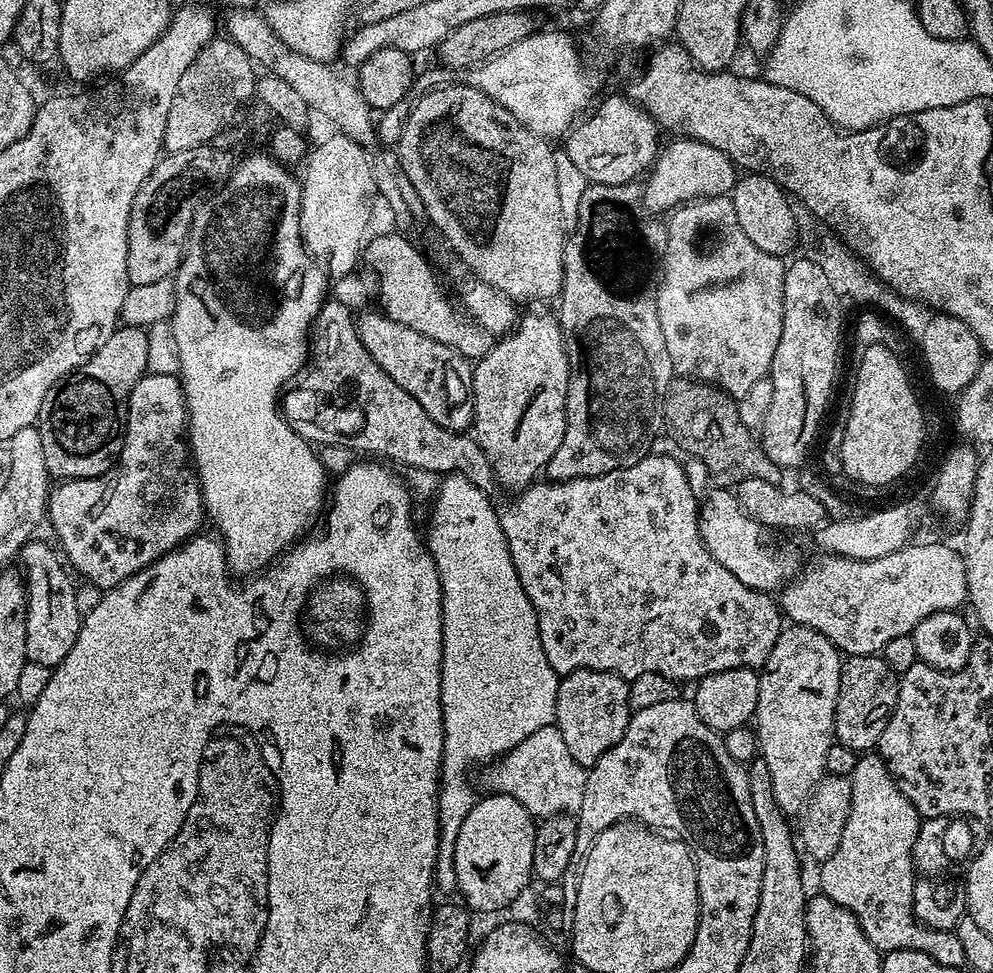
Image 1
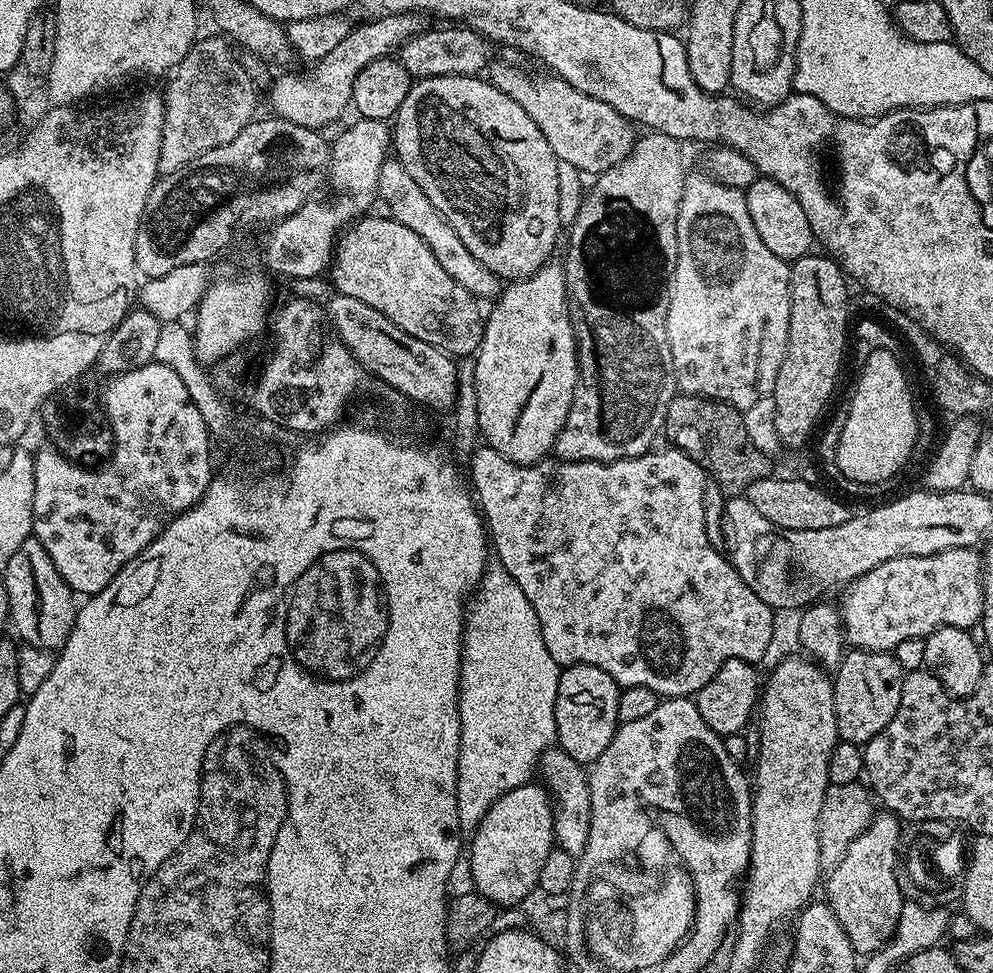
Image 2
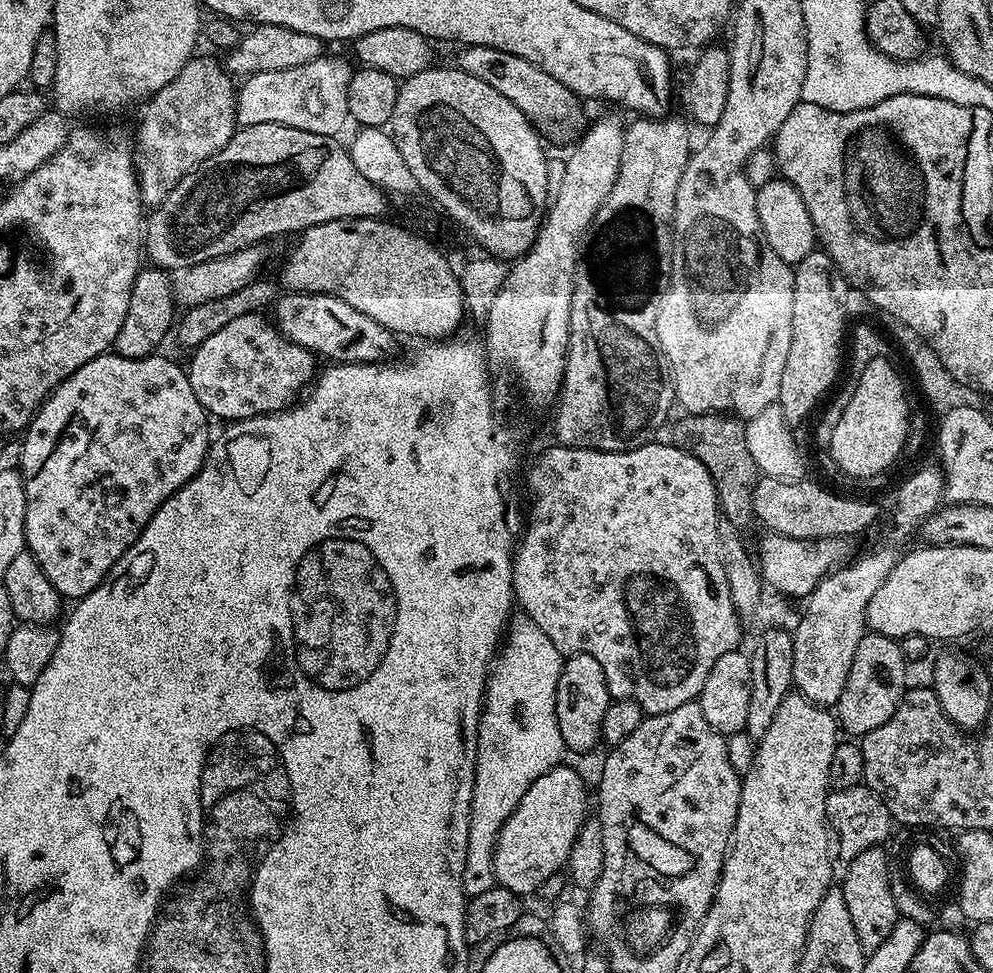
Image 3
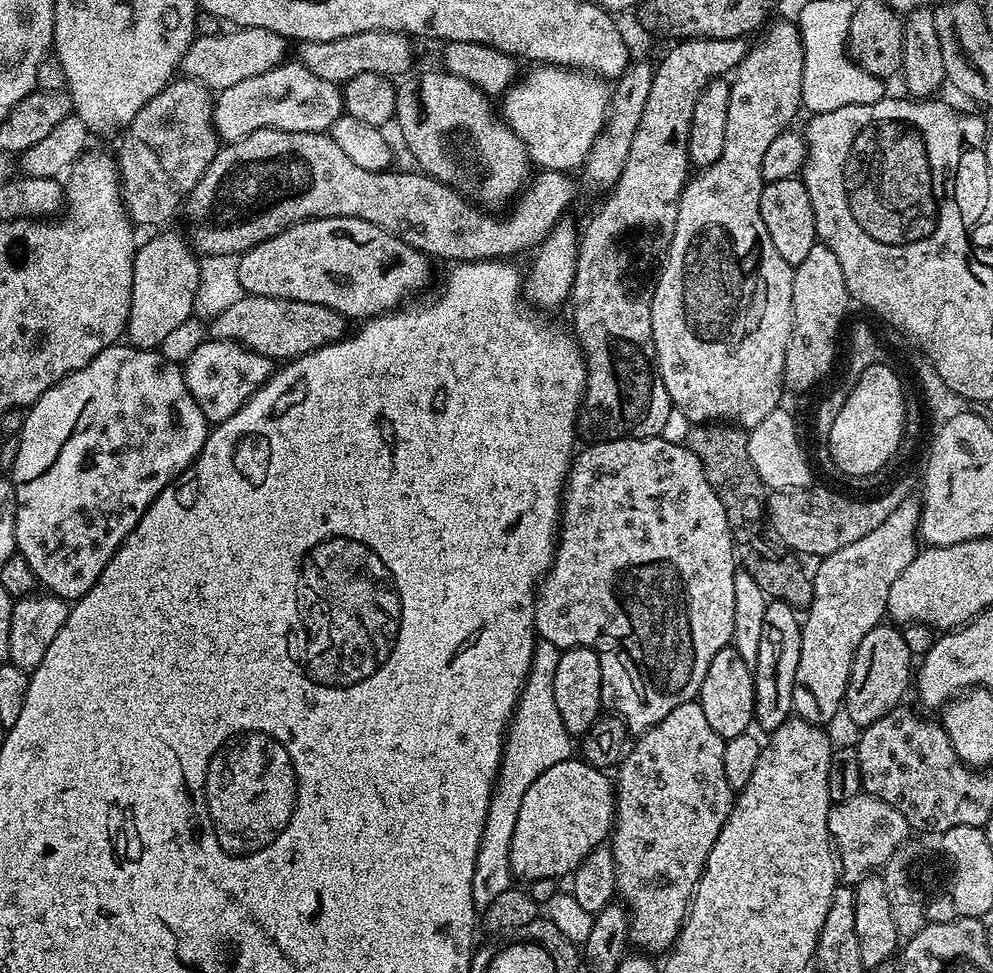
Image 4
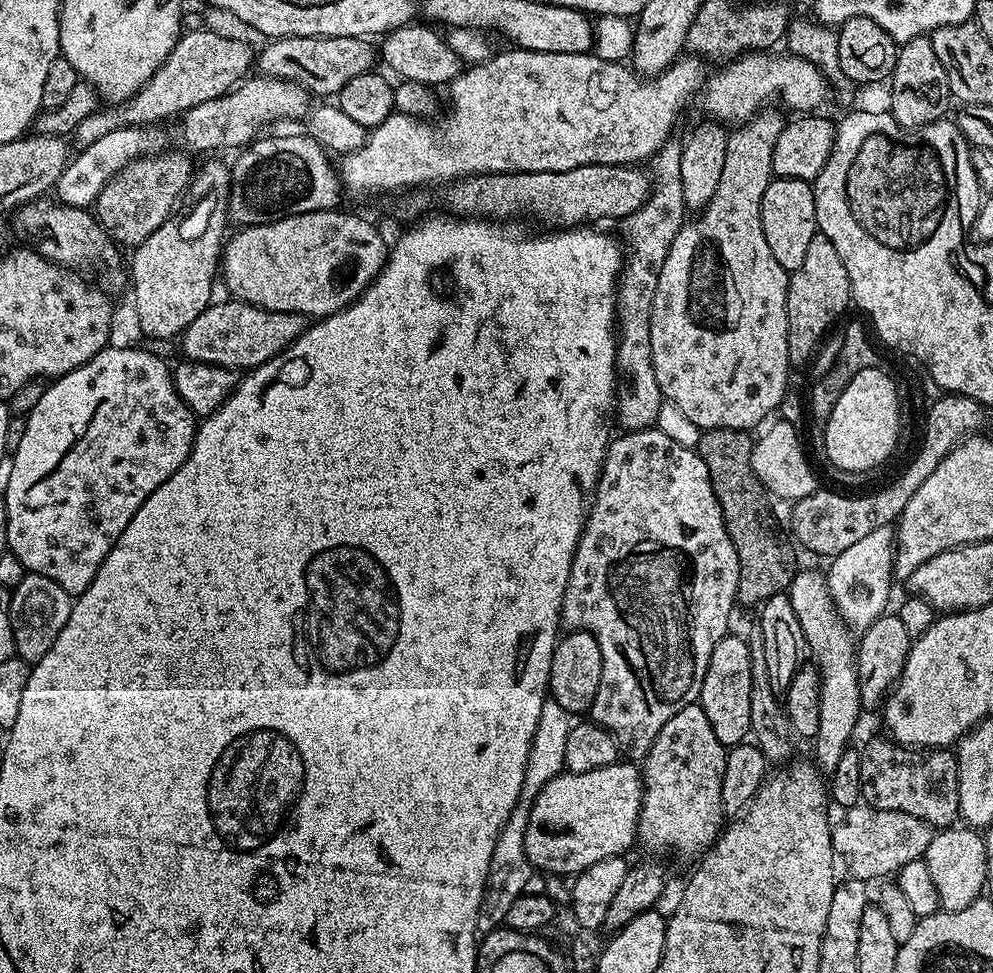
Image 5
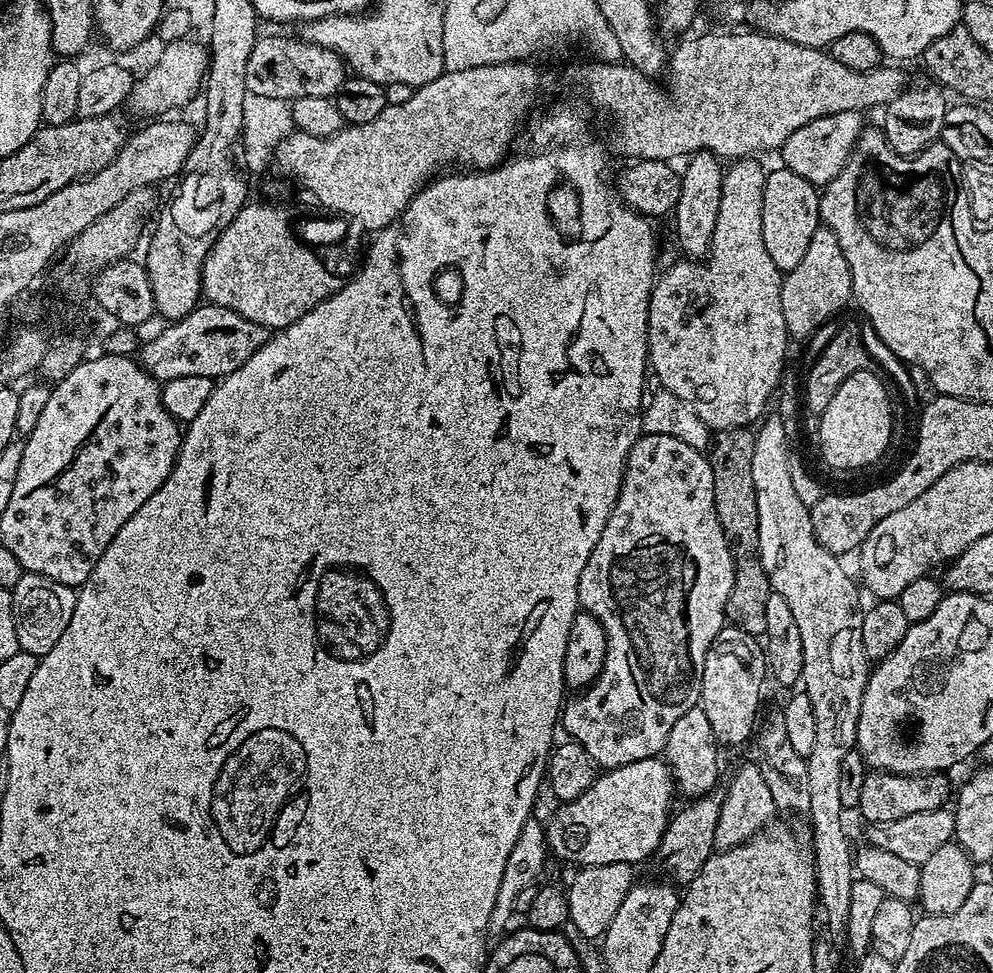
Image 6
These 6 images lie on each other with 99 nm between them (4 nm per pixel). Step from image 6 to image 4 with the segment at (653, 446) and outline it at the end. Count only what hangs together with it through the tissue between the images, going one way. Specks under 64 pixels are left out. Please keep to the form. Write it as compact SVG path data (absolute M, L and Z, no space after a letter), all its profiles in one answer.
M660 435L618 440L600 438L595 442L597 444L589 448L581 447L575 453L568 481L564 483L556 554L536 593L536 630L540 640L550 642L558 649L593 648L596 651L602 666L601 705L608 707L609 704L612 707L609 709L624 719L629 733L639 734L662 722L670 710L693 703L699 697L702 678L706 678L706 670L710 670L714 654L731 645L734 634L734 578L738 557L732 543L732 527L728 524L726 510L722 510L718 494L714 494L710 482L706 482L702 462L698 462L688 447L666 442Z

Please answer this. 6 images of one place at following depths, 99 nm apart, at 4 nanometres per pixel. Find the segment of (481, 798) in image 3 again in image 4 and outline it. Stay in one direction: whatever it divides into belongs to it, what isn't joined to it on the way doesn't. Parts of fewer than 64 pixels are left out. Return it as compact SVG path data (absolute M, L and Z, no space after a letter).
M540 640L536 645L536 653L528 671L524 688L520 692L520 700L508 725L504 738L504 757L500 759L500 773L496 776L496 786L490 798L490 810L486 814L486 826L482 830L482 838L478 846L478 858L474 862L474 902L477 909L483 910L510 887L513 887L514 877L510 866L510 838L514 838L514 825L518 822L518 810L522 806L522 794L534 786L534 778L542 774L550 766L569 759L573 755L573 737L568 735L566 726L562 726L562 718L558 714L558 706L554 703L554 670L558 666L561 649L550 642Z

